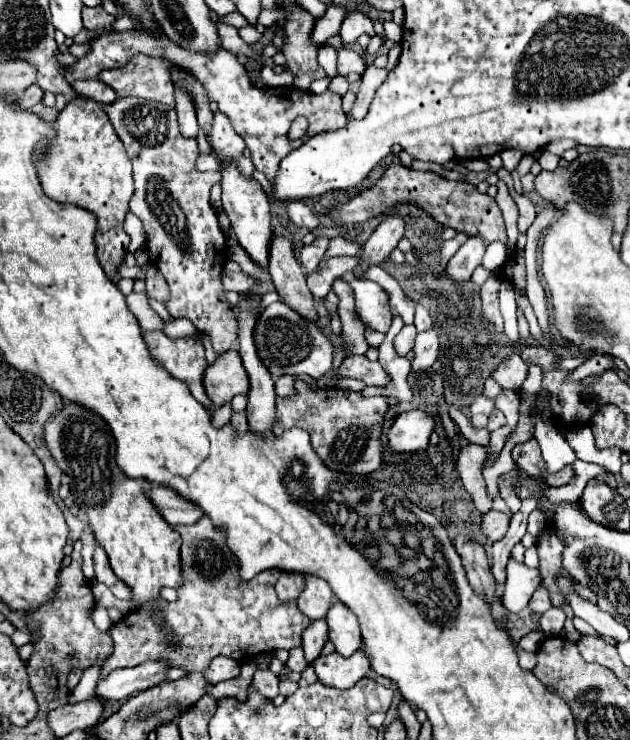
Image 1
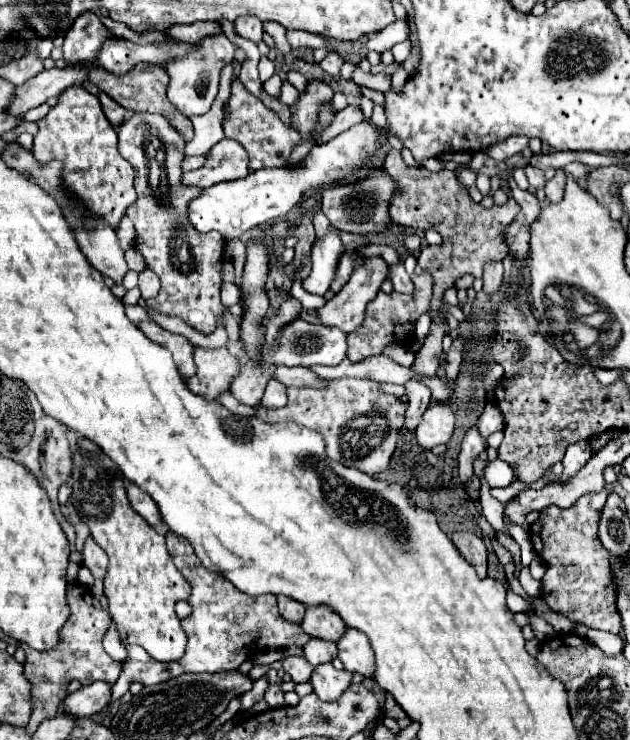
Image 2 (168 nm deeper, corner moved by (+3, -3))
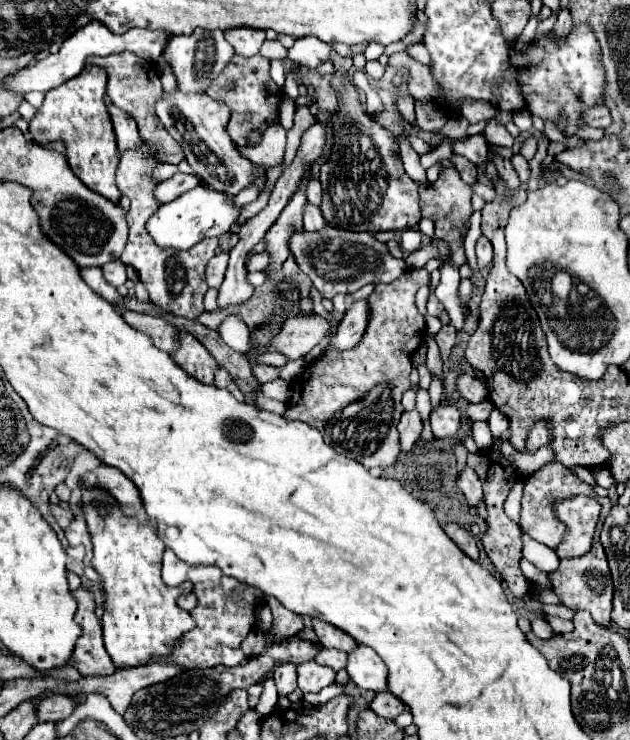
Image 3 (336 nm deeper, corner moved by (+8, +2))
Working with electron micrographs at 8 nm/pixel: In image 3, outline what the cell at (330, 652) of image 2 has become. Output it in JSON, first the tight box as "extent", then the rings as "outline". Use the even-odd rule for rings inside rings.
{"extent":[315,648,347,672],"outline":[[[321,648],[321,652],[317,654],[315,662],[317,662],[317,664],[323,664],[323,666],[331,666],[335,672],[339,672],[341,668],[347,666],[347,654],[341,652],[341,650]]]}

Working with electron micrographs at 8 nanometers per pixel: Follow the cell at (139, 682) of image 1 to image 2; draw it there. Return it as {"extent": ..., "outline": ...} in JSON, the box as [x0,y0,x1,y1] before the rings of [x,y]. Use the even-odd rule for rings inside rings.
{"extent":[64,683,112,717],"outline":[[[92,683],[76,693],[70,693],[64,699],[64,711],[74,717],[90,717],[94,713],[104,711],[112,701],[112,685],[110,683]]]}

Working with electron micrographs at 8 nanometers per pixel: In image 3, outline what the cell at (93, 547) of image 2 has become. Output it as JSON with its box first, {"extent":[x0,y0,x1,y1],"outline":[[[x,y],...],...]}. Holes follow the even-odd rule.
{"extent":[65,518,91,562],"outline":[[[73,518],[71,524],[65,530],[65,538],[69,540],[71,546],[79,546],[83,544],[87,548],[87,556],[85,562],[91,560],[91,536],[87,534],[87,524],[83,522],[83,518]]]}

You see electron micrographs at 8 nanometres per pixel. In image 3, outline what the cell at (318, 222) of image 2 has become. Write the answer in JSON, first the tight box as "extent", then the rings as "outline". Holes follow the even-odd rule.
{"extent":[307,178,321,206],"outline":[[[309,178],[307,182],[307,200],[315,206],[321,204],[321,184],[319,184],[319,178]]]}

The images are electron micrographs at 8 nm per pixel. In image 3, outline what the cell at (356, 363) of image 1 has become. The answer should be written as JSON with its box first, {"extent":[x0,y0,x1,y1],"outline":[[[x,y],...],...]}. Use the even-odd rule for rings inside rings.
{"extent":[253,364,279,384],"outline":[[[263,364],[253,366],[253,376],[255,376],[261,384],[275,380],[275,378],[277,378],[277,374],[279,374],[279,370],[277,370],[277,368],[273,368],[273,366],[263,366]]]}

